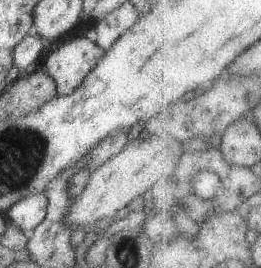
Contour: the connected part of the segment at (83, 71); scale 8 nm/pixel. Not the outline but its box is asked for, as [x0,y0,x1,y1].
[44,37,107,96]

